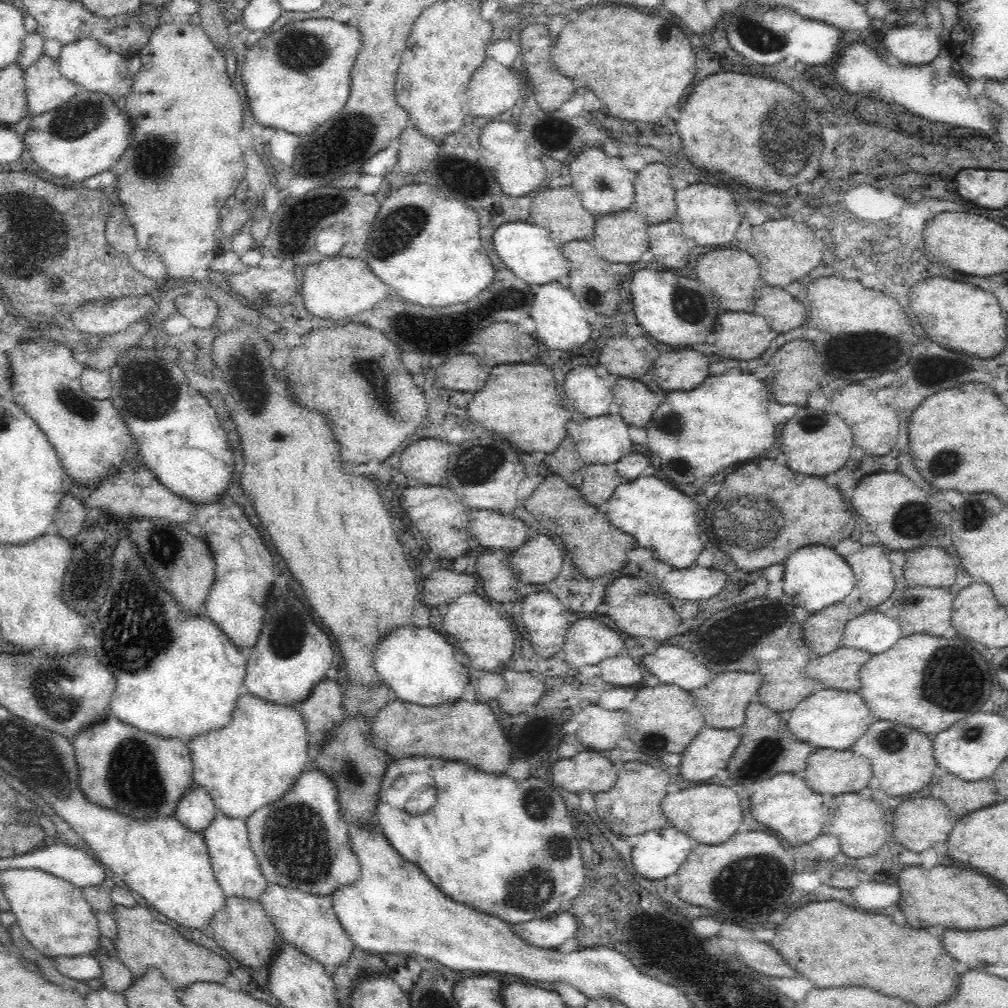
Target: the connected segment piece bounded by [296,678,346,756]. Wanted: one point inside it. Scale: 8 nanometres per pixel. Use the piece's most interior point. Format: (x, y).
(323, 709)

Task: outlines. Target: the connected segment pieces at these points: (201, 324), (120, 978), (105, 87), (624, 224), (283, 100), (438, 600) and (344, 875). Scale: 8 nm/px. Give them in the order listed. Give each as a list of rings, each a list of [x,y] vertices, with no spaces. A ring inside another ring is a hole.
[[[178,295],[175,298],[175,308],[176,312],[188,318],[191,326],[197,329],[212,326],[218,316],[218,305],[212,298],[202,300],[191,295]]]
[[[100,946],[92,956],[98,960],[102,969],[101,978],[107,990],[124,994],[132,986],[132,981],[135,978],[117,958],[116,954],[109,954],[104,947]]]
[[[85,37],[62,47],[58,58],[59,71],[64,78],[75,82],[79,87],[84,87],[90,92],[107,94],[112,101],[122,105],[133,84],[133,73],[126,65],[128,58],[110,50],[95,39]]]
[[[633,208],[599,215],[595,220],[594,250],[606,261],[637,263],[648,250],[649,224]]]
[[[332,18],[280,22],[278,26],[284,28],[258,40],[245,54],[243,86],[251,114],[262,128],[308,134],[344,108],[350,94],[350,72],[360,48],[360,32]]]
[[[434,570],[424,579],[424,590],[419,598],[428,607],[450,604],[456,596],[474,592],[477,583],[477,576],[474,576],[452,570]]]
[[[308,767],[304,772],[300,772],[292,788],[280,800],[260,806],[252,812],[246,818],[246,826],[250,846],[256,855],[260,870],[269,883],[296,888],[308,894],[331,897],[342,886],[356,882],[360,874],[360,861],[350,849],[348,834],[351,826],[345,821],[341,811],[338,789],[335,782],[316,767]]]

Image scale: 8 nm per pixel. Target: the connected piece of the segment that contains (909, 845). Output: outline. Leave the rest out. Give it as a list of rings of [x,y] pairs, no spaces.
[[[931,796],[904,800],[894,809],[891,816],[894,816],[894,822],[890,822],[891,838],[902,844],[904,848],[917,853],[939,842],[946,842],[950,830],[959,821],[959,816],[953,813],[940,798]]]

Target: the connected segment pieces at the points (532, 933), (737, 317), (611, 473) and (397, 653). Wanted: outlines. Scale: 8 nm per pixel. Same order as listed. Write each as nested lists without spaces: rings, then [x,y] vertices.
[[[563,909],[547,917],[535,918],[511,928],[527,944],[537,948],[556,949],[574,938],[578,922],[570,910]]]
[[[727,311],[716,319],[718,354],[736,360],[752,360],[768,350],[778,332],[770,328],[766,318],[755,312]]]
[[[581,464],[583,484],[581,495],[588,504],[599,507],[605,503],[620,484],[625,483],[616,469],[606,464],[585,465]]]
[[[402,624],[388,634],[384,634],[376,642],[376,650],[372,652],[374,668],[378,671],[378,676],[390,687],[399,700],[404,702],[419,704],[420,706],[436,706],[436,704],[450,704],[456,700],[462,700],[462,692],[466,684],[470,681],[468,676],[472,674],[469,666],[464,666],[464,662],[456,662],[454,659],[454,647],[446,638],[432,627],[418,627],[413,624]]]

